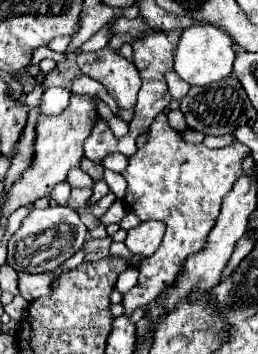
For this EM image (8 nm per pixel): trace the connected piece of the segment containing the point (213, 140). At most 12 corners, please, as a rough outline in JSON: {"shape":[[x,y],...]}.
{"shape":[[206,136],[206,148],[224,148],[234,142],[234,136]]}

